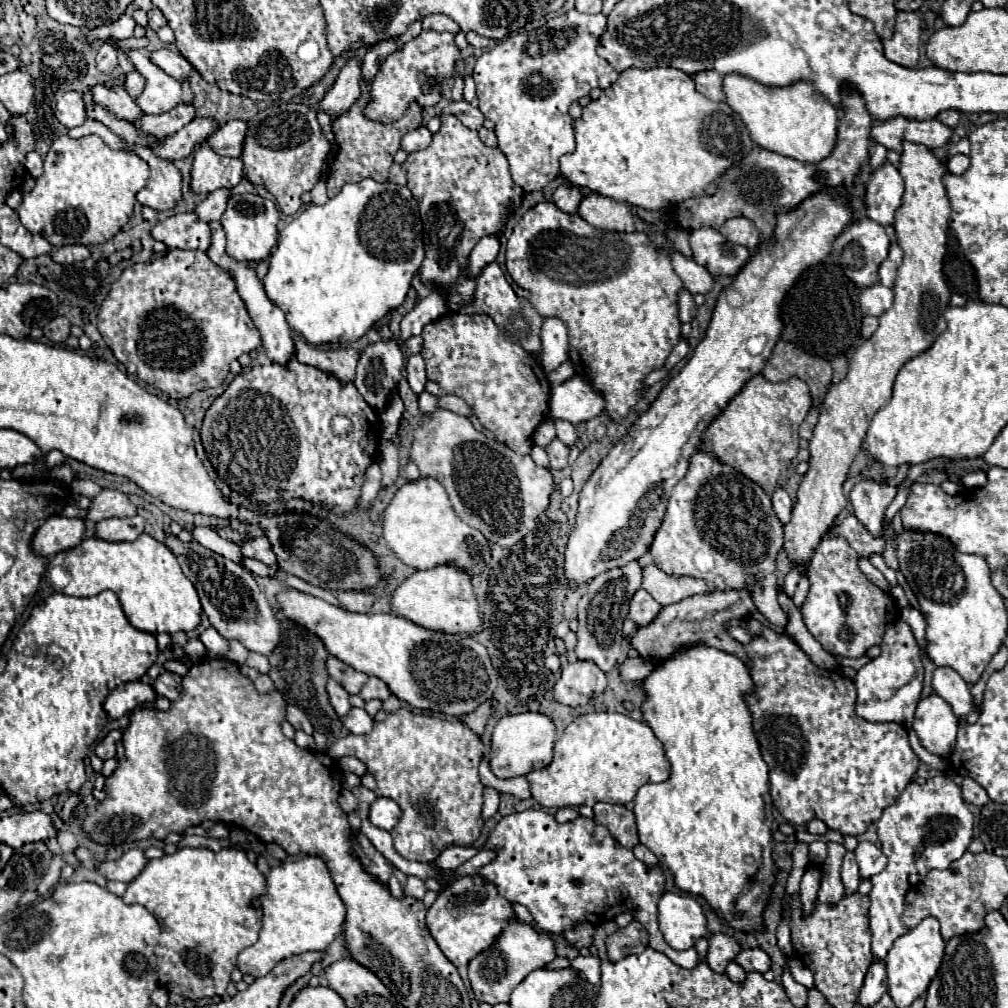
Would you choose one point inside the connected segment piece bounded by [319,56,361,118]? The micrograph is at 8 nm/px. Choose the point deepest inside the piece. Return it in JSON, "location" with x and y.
{"location":[343,94]}

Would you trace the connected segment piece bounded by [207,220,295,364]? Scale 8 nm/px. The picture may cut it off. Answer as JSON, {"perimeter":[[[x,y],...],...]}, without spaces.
{"perimeter":[[[215,220],[215,222],[209,222],[209,226],[213,228],[213,240],[211,240],[211,246],[207,250],[207,256],[209,260],[213,260],[213,264],[217,264],[219,268],[225,268],[225,272],[229,272],[235,280],[235,286],[237,286],[237,292],[241,296],[241,300],[245,302],[245,308],[253,320],[253,324],[257,326],[257,330],[261,332],[261,340],[263,340],[263,352],[273,360],[273,362],[279,362],[279,364],[287,364],[291,358],[293,358],[293,332],[285,320],[285,312],[281,312],[281,308],[277,308],[277,304],[273,304],[269,300],[269,296],[265,296],[265,288],[263,288],[263,282],[261,278],[257,276],[255,268],[251,268],[251,264],[245,260],[245,262],[239,262],[239,260],[233,260],[227,252],[225,252],[225,230],[221,228],[221,224]]]}

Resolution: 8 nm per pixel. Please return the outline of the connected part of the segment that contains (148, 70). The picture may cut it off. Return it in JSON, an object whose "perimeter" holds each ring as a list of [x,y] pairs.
{"perimeter":[[[131,50],[129,60],[133,62],[135,70],[141,70],[143,78],[147,80],[143,94],[137,98],[137,104],[145,114],[169,112],[181,102],[181,82],[151,64],[147,50]]]}

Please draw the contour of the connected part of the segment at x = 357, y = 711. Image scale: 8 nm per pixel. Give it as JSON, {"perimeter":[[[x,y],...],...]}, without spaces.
{"perimeter":[[[351,708],[349,714],[341,718],[341,722],[351,734],[367,734],[373,728],[373,720],[363,708]]]}

